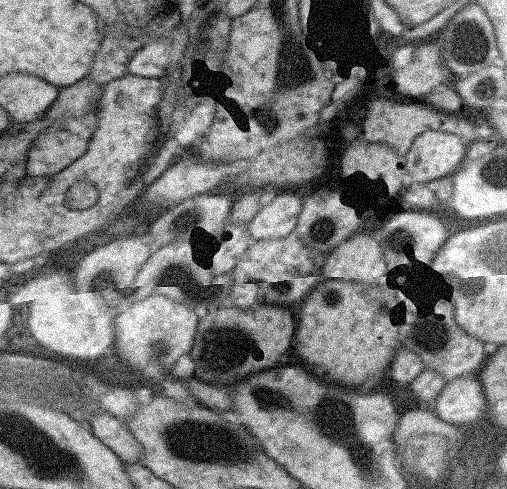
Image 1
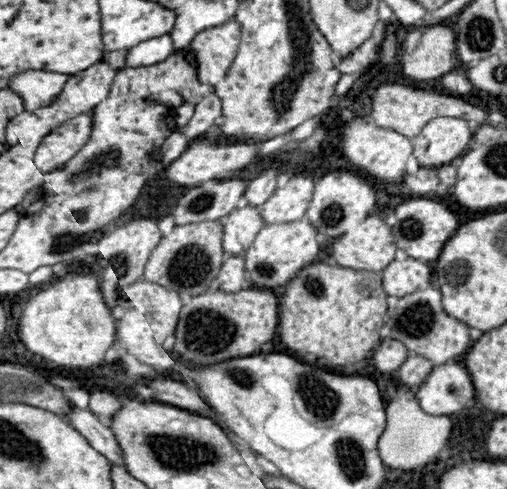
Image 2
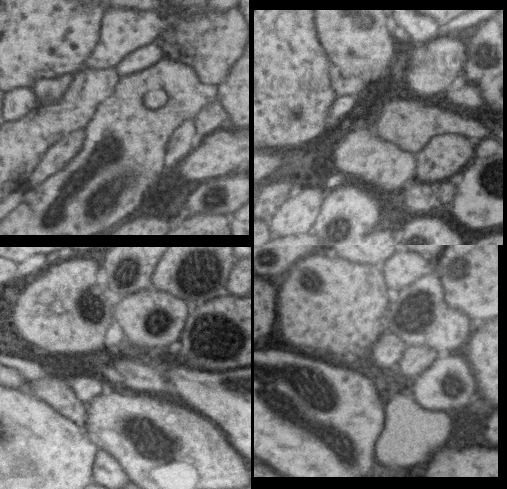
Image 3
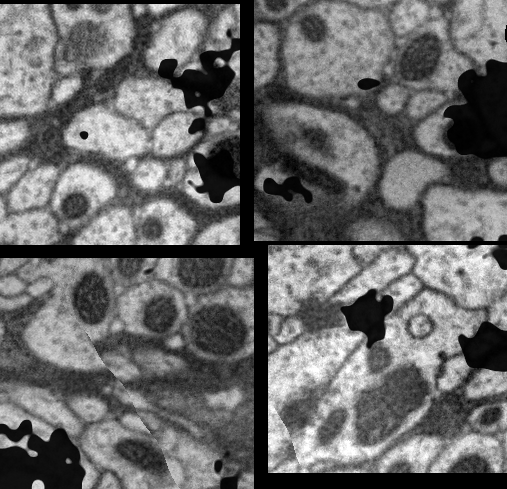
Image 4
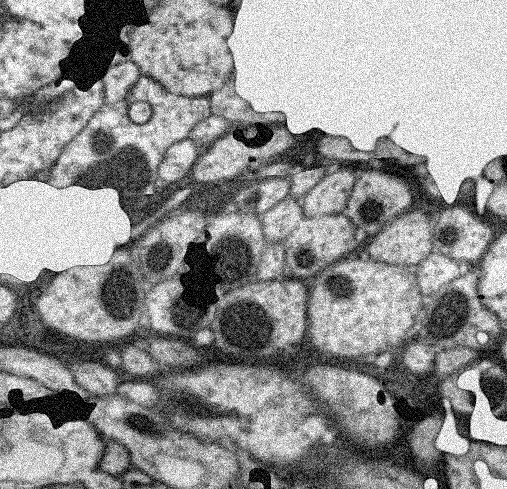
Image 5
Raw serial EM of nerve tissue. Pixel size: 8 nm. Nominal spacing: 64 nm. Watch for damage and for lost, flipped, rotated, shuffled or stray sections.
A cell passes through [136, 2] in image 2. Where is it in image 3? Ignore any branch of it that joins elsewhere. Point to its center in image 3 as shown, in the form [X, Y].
[125, 30]

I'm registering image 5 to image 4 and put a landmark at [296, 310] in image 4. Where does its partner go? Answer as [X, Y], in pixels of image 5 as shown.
[16, 96]

